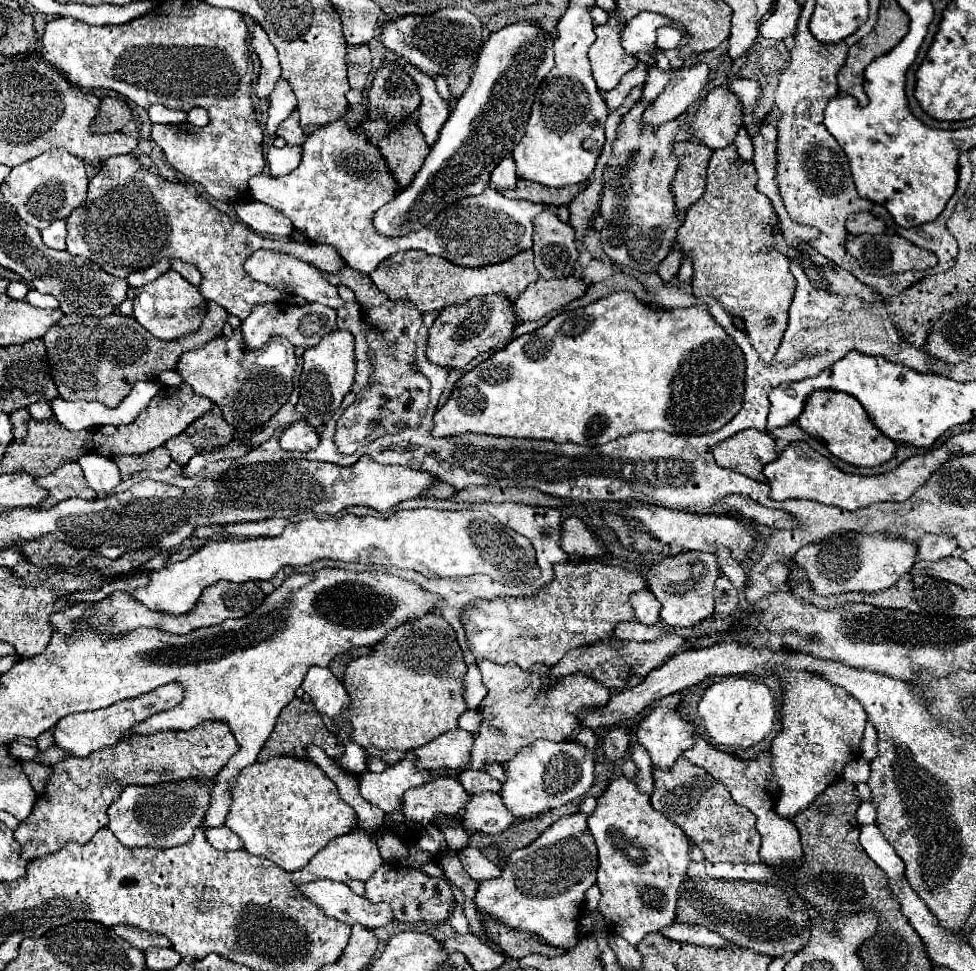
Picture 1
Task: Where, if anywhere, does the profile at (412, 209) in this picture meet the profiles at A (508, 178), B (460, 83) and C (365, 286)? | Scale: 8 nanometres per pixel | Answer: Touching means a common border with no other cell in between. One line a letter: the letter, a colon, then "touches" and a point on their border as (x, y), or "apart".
A: touches (496, 166)
B: touches (466, 88)
C: apart

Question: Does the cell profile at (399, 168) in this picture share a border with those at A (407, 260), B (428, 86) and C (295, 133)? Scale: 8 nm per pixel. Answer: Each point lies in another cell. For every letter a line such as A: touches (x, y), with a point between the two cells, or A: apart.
A: apart
B: touches (423, 133)
C: apart

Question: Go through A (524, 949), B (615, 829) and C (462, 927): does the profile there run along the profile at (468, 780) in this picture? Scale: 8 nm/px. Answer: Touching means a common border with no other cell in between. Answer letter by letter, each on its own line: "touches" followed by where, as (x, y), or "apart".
A: apart
B: apart
C: apart

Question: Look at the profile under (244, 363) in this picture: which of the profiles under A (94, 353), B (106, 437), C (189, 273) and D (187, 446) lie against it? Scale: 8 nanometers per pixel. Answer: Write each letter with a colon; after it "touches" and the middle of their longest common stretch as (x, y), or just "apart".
A: touches (195, 349)
B: touches (198, 394)
C: apart
D: touches (226, 419)

